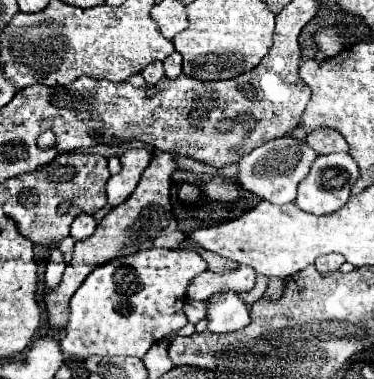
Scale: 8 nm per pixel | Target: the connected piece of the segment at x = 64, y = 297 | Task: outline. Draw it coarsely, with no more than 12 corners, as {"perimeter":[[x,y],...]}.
{"perimeter":[[153,151],[131,197],[77,241],[49,325],[63,329],[79,283],[115,257],[185,239],[171,209],[175,155]]}

